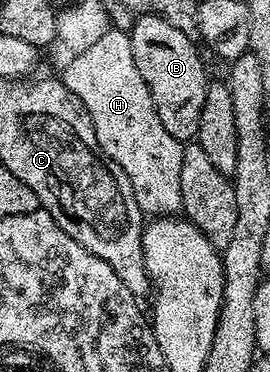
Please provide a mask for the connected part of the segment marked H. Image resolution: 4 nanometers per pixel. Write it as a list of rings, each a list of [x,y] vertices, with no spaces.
[[[111,27],[103,36],[96,41],[95,44],[85,49],[85,51],[72,56],[71,60],[64,73],[61,74],[61,80],[65,88],[67,88],[72,95],[79,98],[83,104],[83,112],[89,115],[91,120],[89,129],[90,132],[95,132],[93,136],[94,144],[97,146],[98,152],[102,154],[106,160],[111,164],[121,167],[121,171],[125,171],[125,175],[131,184],[131,195],[135,198],[139,208],[147,215],[175,215],[183,208],[181,203],[181,155],[183,154],[183,145],[177,139],[173,139],[173,135],[169,135],[169,131],[165,131],[165,127],[161,123],[161,119],[157,119],[157,107],[153,107],[153,95],[149,95],[149,87],[145,87],[145,79],[141,79],[141,71],[137,70],[137,65],[133,60],[132,41],[130,34],[126,30],[116,29]]]

